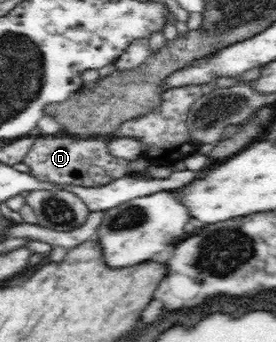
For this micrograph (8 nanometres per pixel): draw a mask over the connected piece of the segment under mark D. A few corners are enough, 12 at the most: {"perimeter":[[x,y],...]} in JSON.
{"perimeter":[[39,135],[41,182],[96,188],[130,174],[100,137]]}

